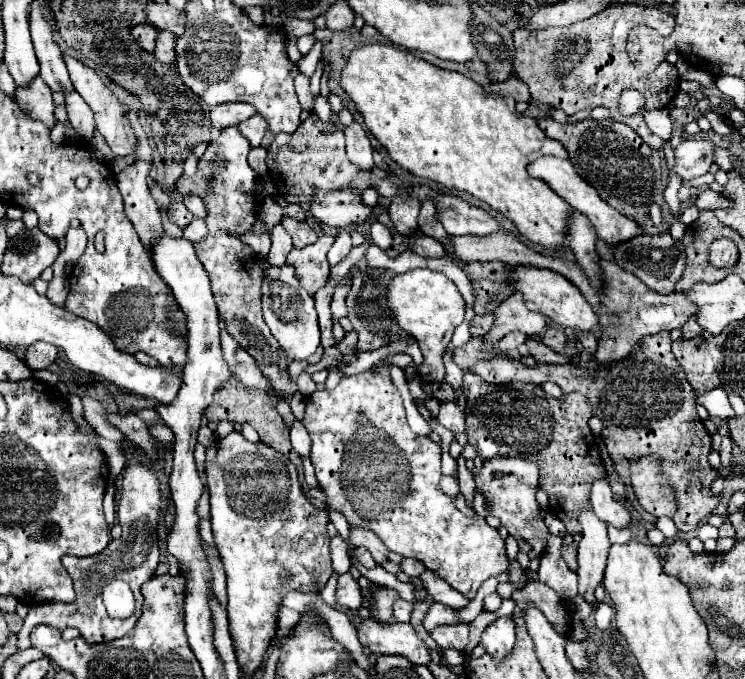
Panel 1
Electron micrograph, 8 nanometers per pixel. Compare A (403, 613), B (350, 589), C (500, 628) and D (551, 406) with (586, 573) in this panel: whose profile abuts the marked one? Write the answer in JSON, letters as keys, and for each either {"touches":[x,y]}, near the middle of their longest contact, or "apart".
{"A":"apart","B":"apart","C":"apart","D":{"touches":[579,516]}}

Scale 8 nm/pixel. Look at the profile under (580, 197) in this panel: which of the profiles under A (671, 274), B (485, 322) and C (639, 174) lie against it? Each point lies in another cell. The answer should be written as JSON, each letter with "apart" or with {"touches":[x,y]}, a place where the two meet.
{"A":{"touches":[620,243]},"B":"apart","C":{"touches":[583,177]}}

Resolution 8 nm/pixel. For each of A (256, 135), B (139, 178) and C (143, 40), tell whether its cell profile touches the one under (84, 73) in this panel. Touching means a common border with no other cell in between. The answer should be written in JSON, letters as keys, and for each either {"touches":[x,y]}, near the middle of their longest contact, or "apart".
{"A":"apart","B":{"touches":[133,130]},"C":"apart"}

